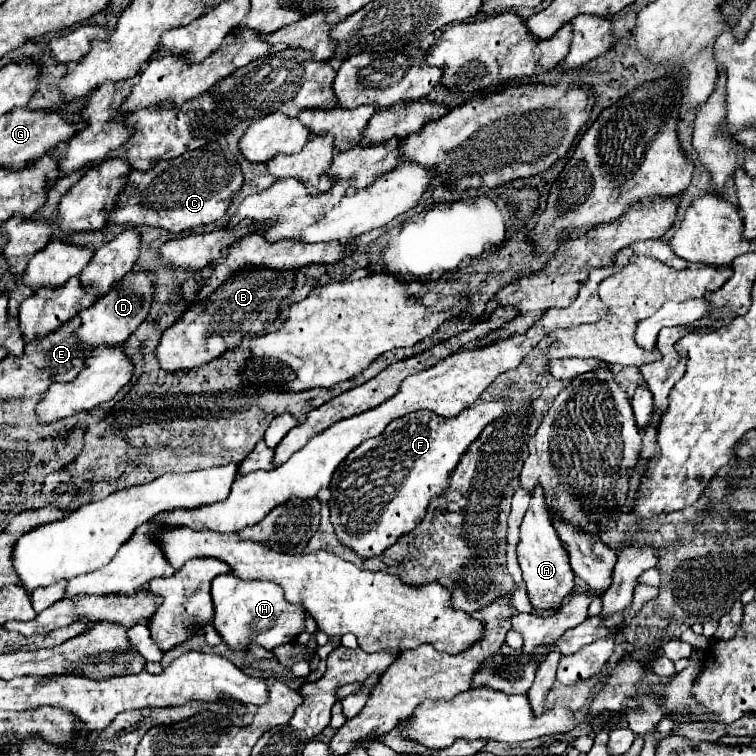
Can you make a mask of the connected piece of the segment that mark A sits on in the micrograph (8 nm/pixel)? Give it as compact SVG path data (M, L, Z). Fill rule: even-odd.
M536 491L532 495L530 507L524 515L524 521L520 525L520 543L518 543L518 563L522 567L522 575L528 587L528 597L530 603L536 611L548 611L548 609L558 609L562 599L576 587L574 583L574 573L568 563L568 553L564 551L560 537L556 529L552 527L550 513L544 503L542 491Z

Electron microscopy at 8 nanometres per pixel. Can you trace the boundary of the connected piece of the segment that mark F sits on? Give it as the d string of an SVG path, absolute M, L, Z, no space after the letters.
M480 401L466 407L456 417L448 419L440 419L430 411L414 411L392 421L382 435L368 439L360 447L356 447L338 465L330 483L332 495L328 505L338 541L350 551L354 551L358 557L370 559L380 555L384 549L392 547L402 535L410 533L424 519L430 499L444 493L444 489L448 487L448 477L454 471L456 463L460 461L460 455L464 455L468 445L476 439L476 435L480 435L482 427L502 417L504 411L506 411L506 401L490 401L490 403Z

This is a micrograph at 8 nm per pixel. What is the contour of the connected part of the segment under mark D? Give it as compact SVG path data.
M130 271L92 307L82 309L80 311L82 327L80 331L76 331L82 345L88 349L94 349L98 345L122 345L136 331L136 327L148 317L154 299L154 285L156 275L152 271Z

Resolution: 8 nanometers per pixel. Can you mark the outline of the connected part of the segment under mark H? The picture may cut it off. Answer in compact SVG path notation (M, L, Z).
M218 575L212 581L212 599L214 599L214 609L216 609L212 625L222 635L222 639L226 641L226 645L232 651L244 651L250 643L258 643L264 649L272 651L278 645L296 641L296 637L306 629L306 611L304 611L304 607L288 603L284 599L282 589L272 581L244 581L244 579L238 579L234 575Z

